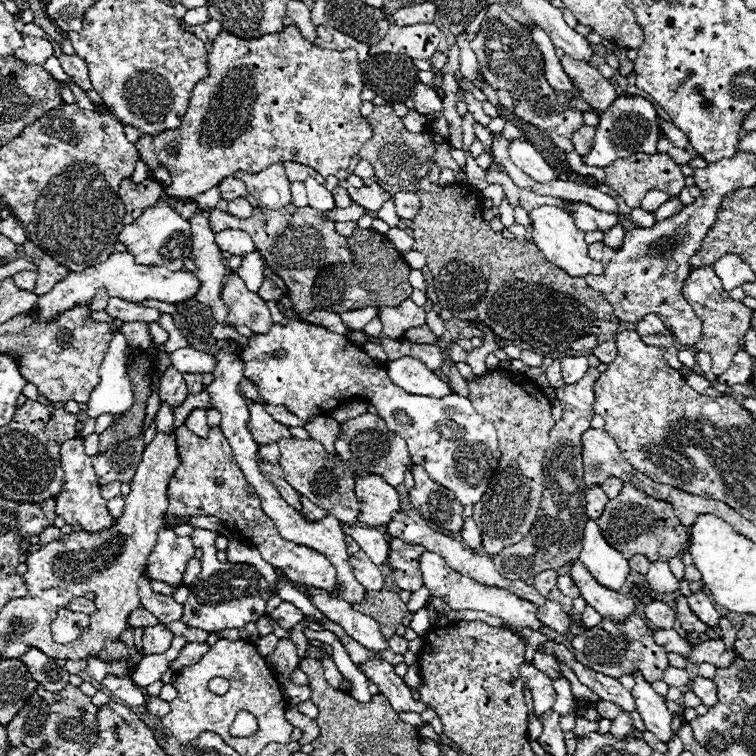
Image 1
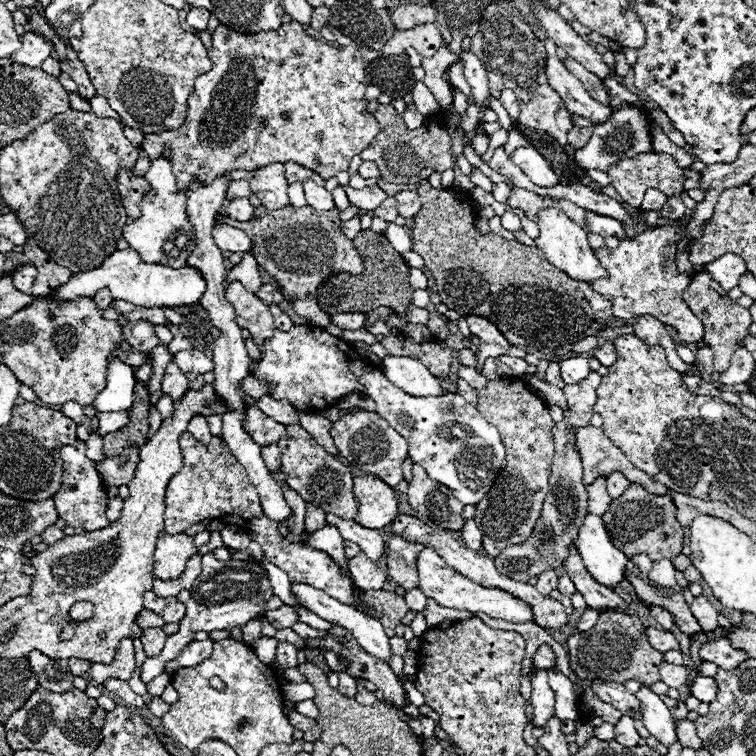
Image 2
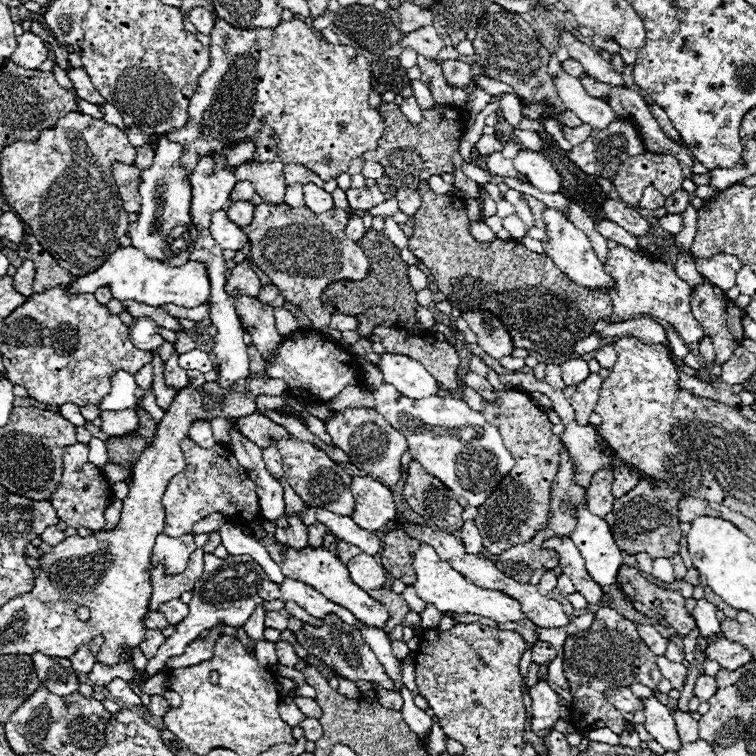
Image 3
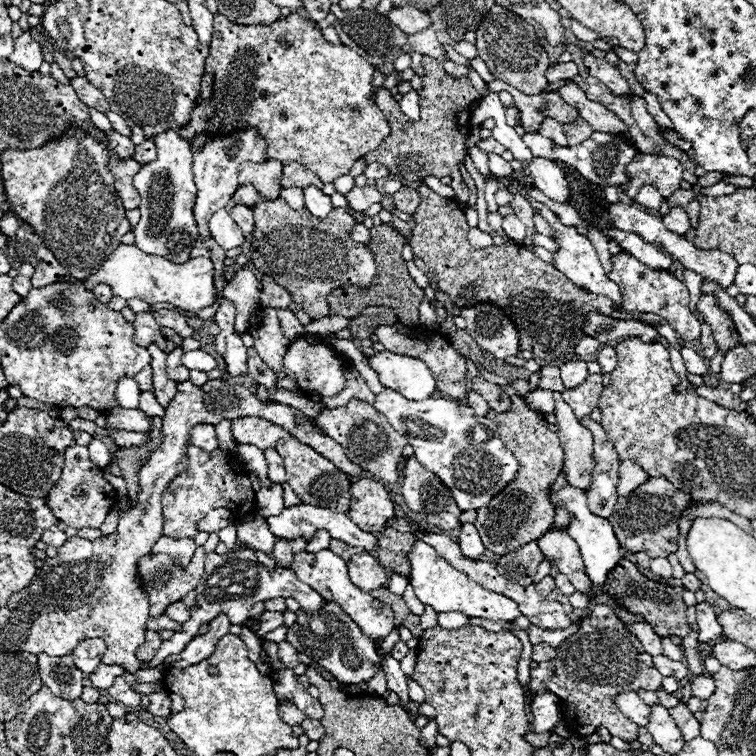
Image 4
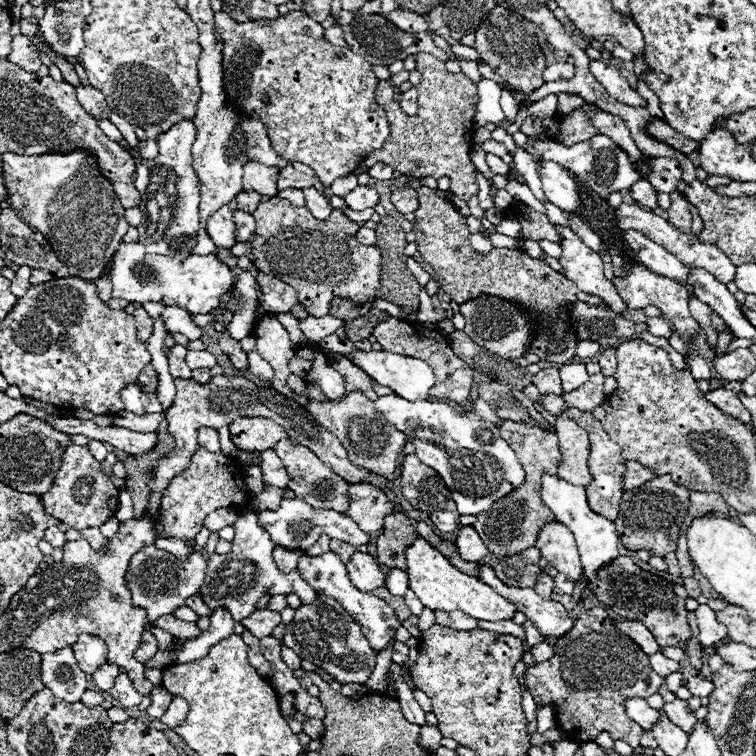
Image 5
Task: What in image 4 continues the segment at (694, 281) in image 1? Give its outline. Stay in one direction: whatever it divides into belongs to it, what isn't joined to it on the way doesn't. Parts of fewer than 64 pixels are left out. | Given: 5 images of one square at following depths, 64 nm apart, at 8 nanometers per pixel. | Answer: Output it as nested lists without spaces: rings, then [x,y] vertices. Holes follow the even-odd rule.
[[[700,294],[696,310],[702,314],[704,322],[710,326],[712,336],[714,336],[716,346],[718,346],[720,352],[728,354],[734,346],[740,344],[740,336],[738,336],[738,332],[734,328],[734,320],[730,316],[726,316],[724,310],[718,308],[716,296]]]

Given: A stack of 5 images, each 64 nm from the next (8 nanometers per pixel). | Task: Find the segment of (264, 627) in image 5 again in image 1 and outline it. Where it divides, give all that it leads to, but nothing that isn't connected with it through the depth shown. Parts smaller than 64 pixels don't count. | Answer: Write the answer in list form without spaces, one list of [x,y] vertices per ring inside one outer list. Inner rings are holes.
[[[282,602],[272,614],[270,614],[284,630],[290,630],[294,624],[298,624],[300,620],[304,620],[304,614],[300,608],[296,608],[290,602]]]

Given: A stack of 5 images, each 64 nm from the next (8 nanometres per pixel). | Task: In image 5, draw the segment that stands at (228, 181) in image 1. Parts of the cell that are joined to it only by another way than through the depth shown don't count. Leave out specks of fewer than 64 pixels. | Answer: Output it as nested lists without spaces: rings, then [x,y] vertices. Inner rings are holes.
[[[242,190],[242,192],[238,192],[238,196],[236,196],[236,206],[238,208],[242,208],[242,210],[246,210],[246,212],[254,212],[254,208],[260,204],[260,194],[258,192],[254,192],[254,190]]]

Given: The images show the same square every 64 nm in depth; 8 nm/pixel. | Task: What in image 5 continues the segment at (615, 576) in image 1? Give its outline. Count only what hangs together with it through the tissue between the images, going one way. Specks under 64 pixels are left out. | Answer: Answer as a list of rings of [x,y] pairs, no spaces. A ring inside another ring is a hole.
[[[544,476],[542,480],[542,502],[554,512],[556,520],[566,524],[568,530],[574,534],[576,544],[580,548],[580,558],[582,558],[582,568],[588,576],[588,580],[598,578],[598,570],[604,568],[606,564],[610,564],[614,558],[618,558],[618,532],[614,528],[614,524],[610,520],[606,520],[600,514],[594,514],[588,506],[586,500],[586,490],[582,486],[574,486],[558,476]]]

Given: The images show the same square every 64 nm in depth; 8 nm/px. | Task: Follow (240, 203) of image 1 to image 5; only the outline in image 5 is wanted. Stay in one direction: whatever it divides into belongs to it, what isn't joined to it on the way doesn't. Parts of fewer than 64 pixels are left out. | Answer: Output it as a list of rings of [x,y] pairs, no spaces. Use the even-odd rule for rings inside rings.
[[[234,210],[234,224],[236,224],[236,230],[238,230],[238,236],[236,240],[238,242],[250,242],[252,236],[254,236],[254,216],[244,212],[244,210]]]

